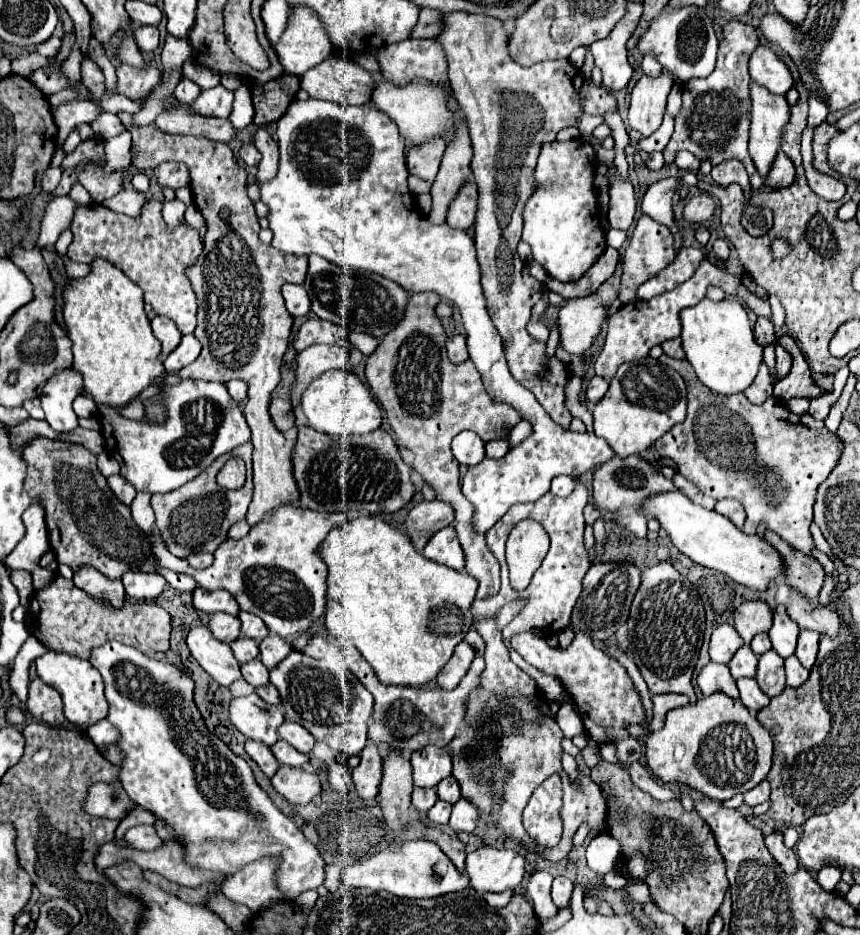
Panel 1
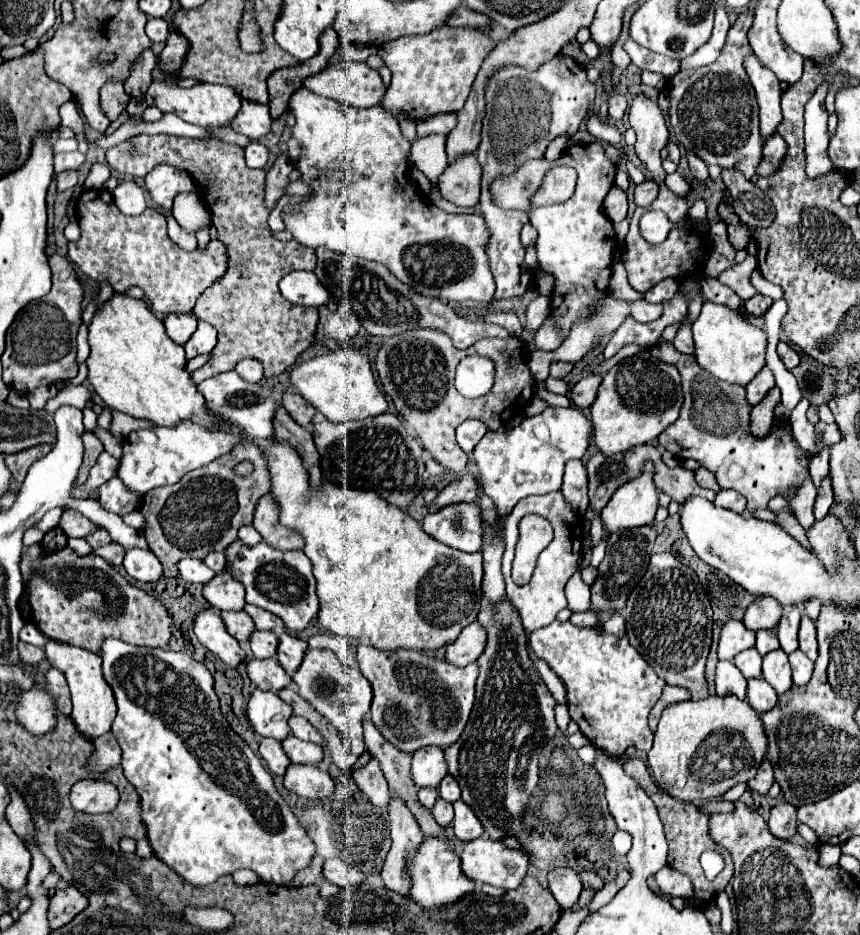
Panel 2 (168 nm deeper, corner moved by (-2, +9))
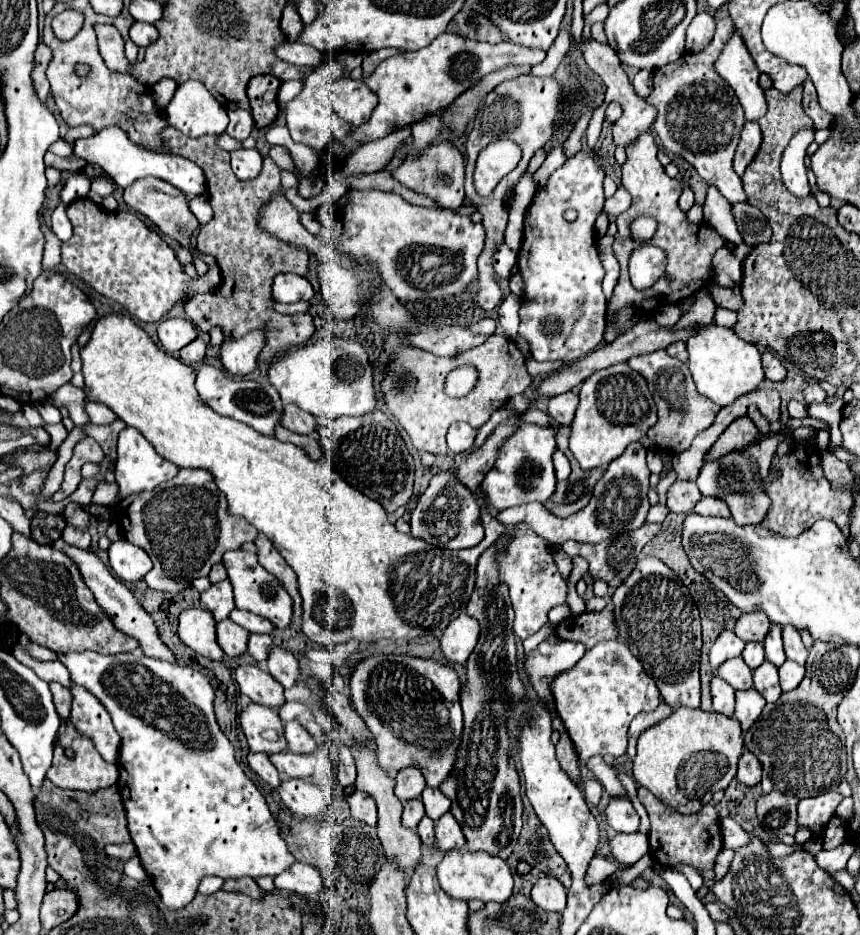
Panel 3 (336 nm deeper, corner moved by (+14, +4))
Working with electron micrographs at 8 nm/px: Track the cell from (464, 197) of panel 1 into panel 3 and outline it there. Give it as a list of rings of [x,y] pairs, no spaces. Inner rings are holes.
[[[452,141],[432,143],[422,155],[416,157],[408,155],[402,161],[402,165],[392,171],[392,177],[400,181],[404,187],[428,195],[432,201],[436,201],[438,207],[456,211],[464,203],[464,157]]]

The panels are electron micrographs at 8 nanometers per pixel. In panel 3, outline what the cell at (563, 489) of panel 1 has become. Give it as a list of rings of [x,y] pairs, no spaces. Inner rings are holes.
[[[556,449],[556,453],[554,453],[554,469],[556,469],[558,481],[562,481],[562,479],[566,479],[570,475],[570,461],[560,449]]]

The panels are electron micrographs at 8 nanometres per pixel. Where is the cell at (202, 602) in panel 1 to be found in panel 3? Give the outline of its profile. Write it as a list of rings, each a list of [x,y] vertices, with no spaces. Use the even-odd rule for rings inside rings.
[[[228,579],[220,581],[220,583],[214,583],[208,591],[202,593],[200,601],[202,601],[202,605],[206,605],[212,611],[212,615],[216,617],[216,621],[226,619],[230,615],[230,611],[236,607],[234,605],[232,583]]]

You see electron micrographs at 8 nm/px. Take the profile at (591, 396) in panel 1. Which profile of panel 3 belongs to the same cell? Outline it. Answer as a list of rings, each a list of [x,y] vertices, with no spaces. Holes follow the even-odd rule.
[[[568,391],[568,393],[556,395],[548,401],[548,415],[556,425],[564,427],[564,425],[572,423],[576,407],[578,407],[578,395]]]

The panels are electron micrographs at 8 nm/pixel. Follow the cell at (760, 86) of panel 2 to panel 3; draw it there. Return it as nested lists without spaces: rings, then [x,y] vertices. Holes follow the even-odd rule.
[[[732,33],[728,43],[724,45],[724,51],[714,61],[714,69],[734,89],[748,121],[756,121],[766,113],[764,91],[758,85],[760,71],[750,57],[740,33]]]

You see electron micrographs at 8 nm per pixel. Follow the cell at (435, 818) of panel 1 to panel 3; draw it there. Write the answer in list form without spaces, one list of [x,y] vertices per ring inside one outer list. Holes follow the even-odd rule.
[[[424,817],[424,819],[418,823],[416,833],[420,835],[422,845],[426,845],[426,847],[432,847],[432,845],[434,845],[434,821],[432,821],[430,817]]]

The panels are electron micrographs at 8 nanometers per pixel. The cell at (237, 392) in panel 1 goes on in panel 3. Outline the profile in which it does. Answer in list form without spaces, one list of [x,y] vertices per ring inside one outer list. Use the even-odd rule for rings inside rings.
[[[254,329],[236,341],[224,343],[220,349],[224,369],[228,369],[232,375],[252,373],[256,369],[260,349],[264,349],[264,333],[266,329]]]

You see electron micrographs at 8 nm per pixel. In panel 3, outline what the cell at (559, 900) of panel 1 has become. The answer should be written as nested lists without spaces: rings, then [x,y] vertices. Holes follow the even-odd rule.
[[[542,877],[532,887],[532,901],[544,911],[564,911],[566,889],[556,877]]]

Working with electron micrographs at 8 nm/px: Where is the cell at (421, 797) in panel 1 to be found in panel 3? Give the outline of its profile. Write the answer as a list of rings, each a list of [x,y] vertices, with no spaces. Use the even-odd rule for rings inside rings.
[[[412,799],[412,801],[406,801],[404,803],[404,813],[402,813],[402,821],[404,821],[404,827],[408,829],[416,829],[416,825],[420,823],[420,819],[424,817],[424,805],[420,799]]]

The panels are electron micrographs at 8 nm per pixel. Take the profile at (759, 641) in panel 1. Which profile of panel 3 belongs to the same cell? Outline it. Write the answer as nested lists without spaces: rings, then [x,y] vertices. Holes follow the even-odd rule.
[[[746,643],[742,659],[750,669],[760,667],[760,663],[764,663],[764,647],[760,643]]]

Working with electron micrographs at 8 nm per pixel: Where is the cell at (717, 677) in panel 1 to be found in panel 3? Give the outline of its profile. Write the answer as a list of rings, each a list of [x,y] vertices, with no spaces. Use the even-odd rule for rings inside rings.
[[[718,675],[712,679],[712,705],[716,713],[728,717],[734,715],[734,689]]]

